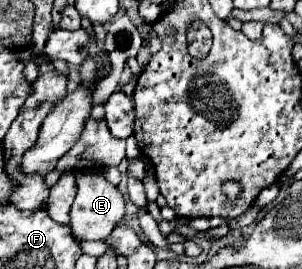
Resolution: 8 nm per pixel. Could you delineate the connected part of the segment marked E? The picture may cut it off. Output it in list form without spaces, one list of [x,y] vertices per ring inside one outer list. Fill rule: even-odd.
[[[80,171],[76,175],[78,193],[70,209],[70,227],[76,241],[106,241],[112,229],[122,221],[124,217],[124,199],[122,193],[110,185],[102,173],[86,173]]]

